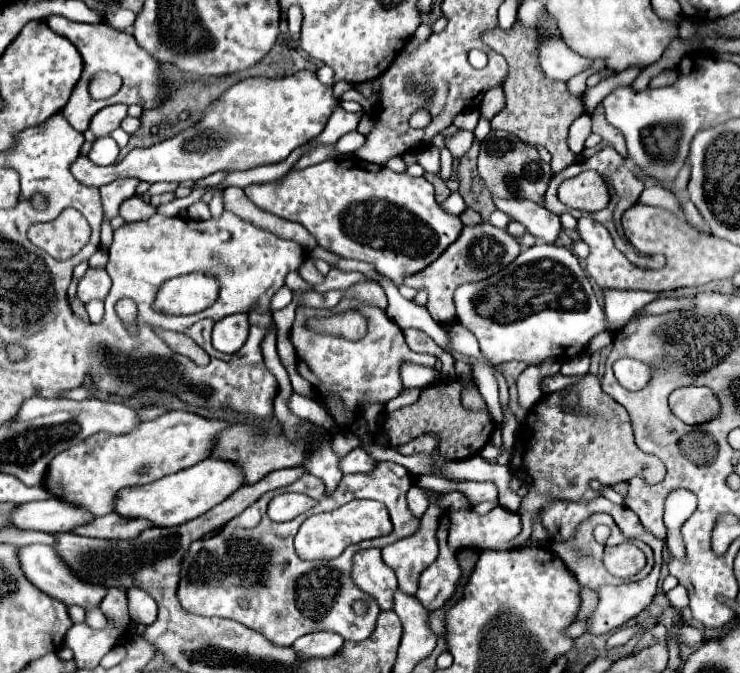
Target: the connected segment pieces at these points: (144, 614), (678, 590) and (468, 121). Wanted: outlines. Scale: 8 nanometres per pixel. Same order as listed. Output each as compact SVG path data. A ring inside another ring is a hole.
M132 589L128 595L128 609L130 609L130 617L134 623L142 623L142 625L152 625L156 621L158 615L158 605L156 601L138 589Z
M678 585L674 589L670 590L666 593L666 596L671 602L670 604L678 610L689 605L688 592L682 585Z
M466 109L466 111L462 111L462 113L454 119L454 125L458 125L460 129L466 129L466 131L474 131L478 119L480 119L478 109Z

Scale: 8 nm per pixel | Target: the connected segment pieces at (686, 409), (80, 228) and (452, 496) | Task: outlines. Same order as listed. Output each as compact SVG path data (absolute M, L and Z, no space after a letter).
M708 387L676 389L670 399L670 411L688 425L708 423L720 415L720 401Z
M67 208L50 223L36 223L28 231L28 239L54 259L76 255L90 239L91 228L76 209Z
M450 491L450 493L444 493L440 499L438 499L438 503L440 503L440 507L444 509L444 511L454 511L454 509L460 509L460 507L468 507L470 503L468 503L468 499L462 495L462 493L458 493L458 491Z

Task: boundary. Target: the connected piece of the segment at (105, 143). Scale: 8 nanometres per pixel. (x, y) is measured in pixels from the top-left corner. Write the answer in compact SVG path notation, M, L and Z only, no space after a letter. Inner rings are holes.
M100 137L94 141L94 145L88 153L88 159L96 165L112 165L116 161L118 153L120 153L120 149L112 137Z

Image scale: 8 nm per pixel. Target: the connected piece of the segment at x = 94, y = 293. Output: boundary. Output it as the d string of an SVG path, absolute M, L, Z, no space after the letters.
M88 269L78 283L78 297L88 303L90 299L104 299L110 291L110 277L106 269Z

